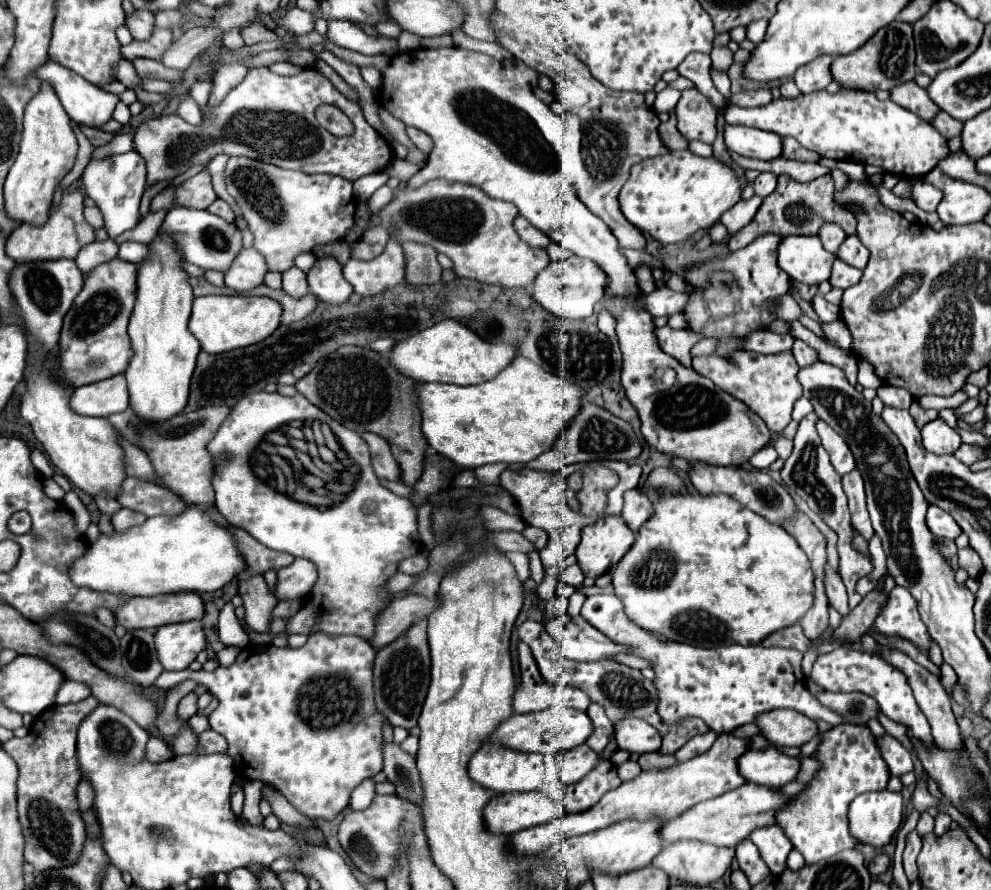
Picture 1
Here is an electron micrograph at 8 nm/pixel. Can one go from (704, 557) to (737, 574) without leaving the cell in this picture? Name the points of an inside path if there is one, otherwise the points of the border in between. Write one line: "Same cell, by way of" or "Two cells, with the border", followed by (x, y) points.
Same cell, by way of (724, 564)

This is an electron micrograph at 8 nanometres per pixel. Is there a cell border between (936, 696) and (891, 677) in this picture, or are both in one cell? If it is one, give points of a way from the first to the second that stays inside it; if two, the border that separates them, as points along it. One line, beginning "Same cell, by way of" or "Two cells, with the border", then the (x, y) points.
Two cells, with the border (875, 655), (884, 659), (886, 663), (892, 664), (903, 673), (903, 676), (907, 677), (907, 682), (910, 684), (914, 694), (914, 699), (929, 723)

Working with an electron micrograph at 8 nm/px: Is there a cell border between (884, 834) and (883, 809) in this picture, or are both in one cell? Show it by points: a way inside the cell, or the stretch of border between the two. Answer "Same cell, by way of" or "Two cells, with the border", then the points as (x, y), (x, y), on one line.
Same cell, by way of (885, 821)

